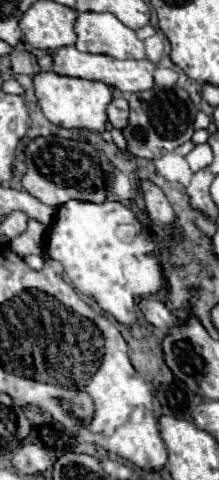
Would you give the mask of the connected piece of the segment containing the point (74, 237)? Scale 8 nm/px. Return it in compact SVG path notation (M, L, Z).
M64 202L46 236L46 256L64 266L74 288L86 296L94 296L98 306L112 314L120 324L138 322L136 308L146 296L154 296L164 288L164 264L160 246L142 232L136 214L122 202Z

